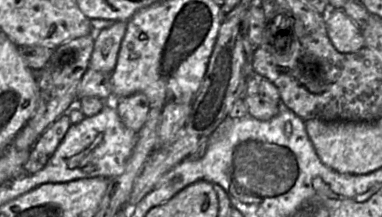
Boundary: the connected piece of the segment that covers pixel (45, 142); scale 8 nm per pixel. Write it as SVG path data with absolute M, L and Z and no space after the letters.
M66 113L61 115L44 131L31 150L25 164L25 174L34 174L47 164L62 142L70 126L69 116Z

